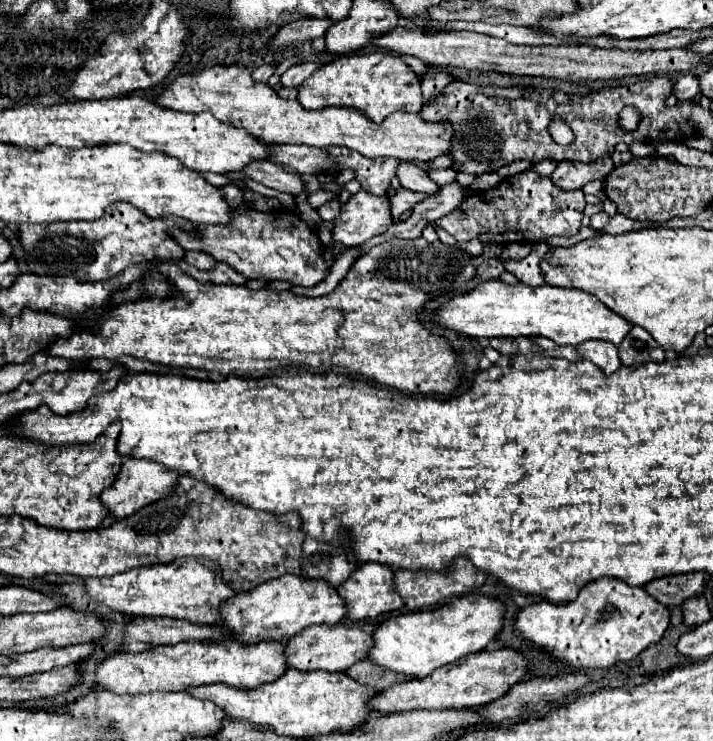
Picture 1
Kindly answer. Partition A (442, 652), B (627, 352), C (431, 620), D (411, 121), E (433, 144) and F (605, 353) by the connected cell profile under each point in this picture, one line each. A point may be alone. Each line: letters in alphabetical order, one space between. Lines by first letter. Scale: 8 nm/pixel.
A C
B
D E
F

